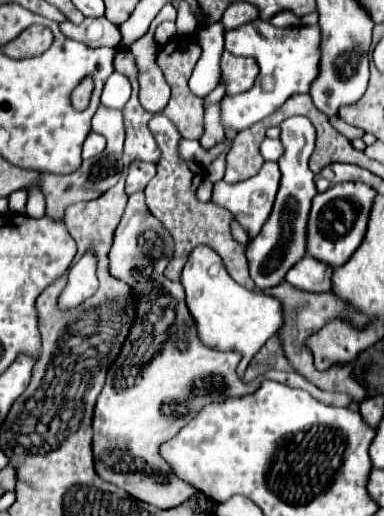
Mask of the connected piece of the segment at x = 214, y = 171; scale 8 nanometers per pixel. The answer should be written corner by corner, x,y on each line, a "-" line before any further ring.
224,153
220,155
216,160
214,160
208,167
207,167
207,180
210,182
216,183
222,180
225,167
226,167
226,154

